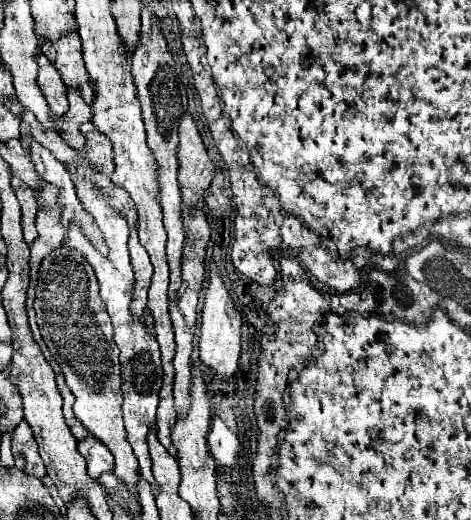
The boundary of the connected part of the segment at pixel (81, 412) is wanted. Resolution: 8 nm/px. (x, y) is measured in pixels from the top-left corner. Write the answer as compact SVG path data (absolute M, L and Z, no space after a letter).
M48 254L42 260L40 270L36 270L30 280L26 310L36 312L42 338L54 360L60 364L68 388L76 396L76 418L92 436L110 448L116 460L114 474L122 478L132 496L138 498L138 458L130 450L122 422L118 348L112 340L110 316L106 314L106 306L98 294L98 280L92 266L82 258L82 254L68 258L54 258L54 254Z

